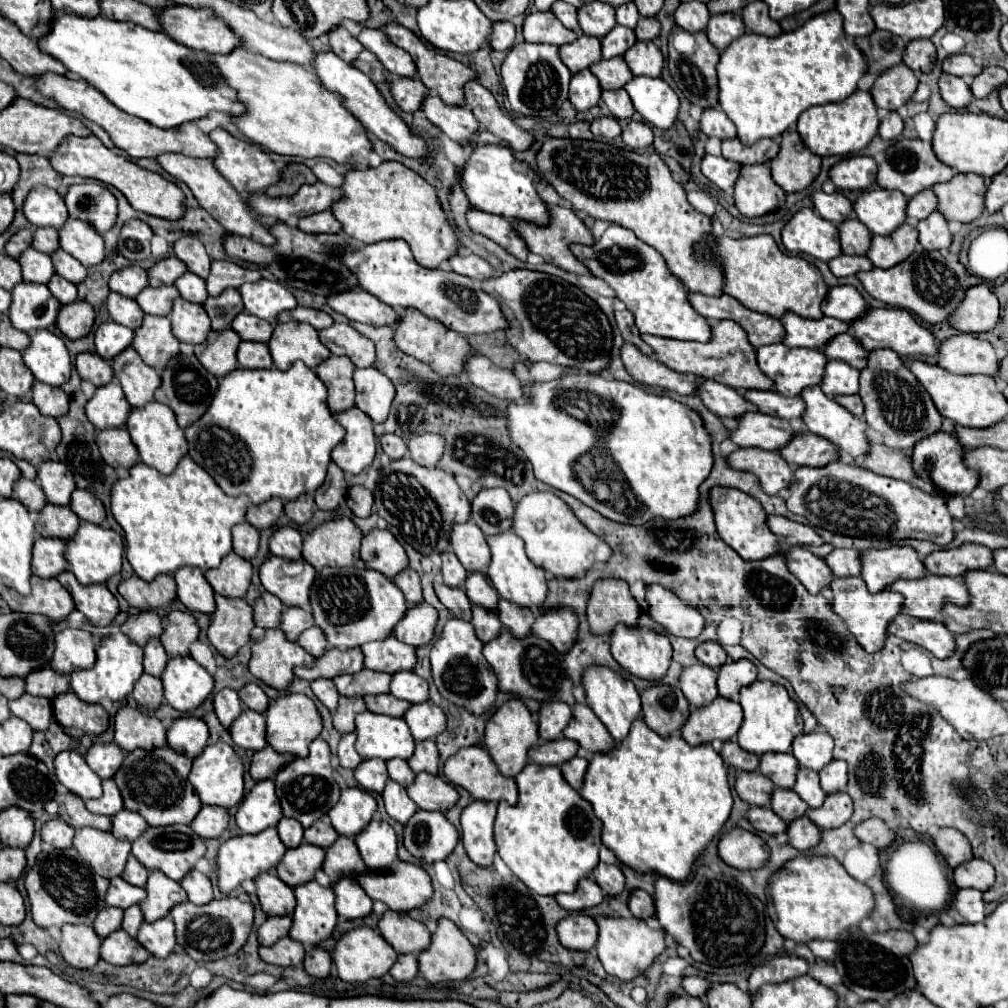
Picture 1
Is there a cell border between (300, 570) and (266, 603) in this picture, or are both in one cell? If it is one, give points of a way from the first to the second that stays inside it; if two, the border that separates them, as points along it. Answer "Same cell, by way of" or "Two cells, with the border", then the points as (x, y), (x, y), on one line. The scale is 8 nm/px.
Two cells, with the border (266, 592), (272, 593), (272, 595), (276, 595), (276, 597), (280, 599), (280, 601), (285, 605), (285, 608)

